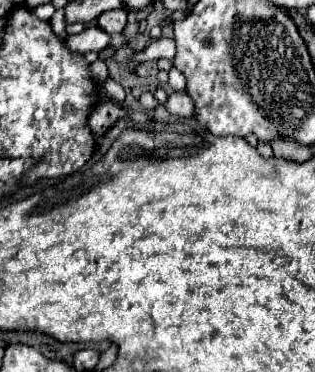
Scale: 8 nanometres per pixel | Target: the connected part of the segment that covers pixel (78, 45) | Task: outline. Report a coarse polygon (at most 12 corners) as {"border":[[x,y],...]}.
{"border":[[97,25],[67,37],[73,51],[87,53],[109,47],[111,35]]}

